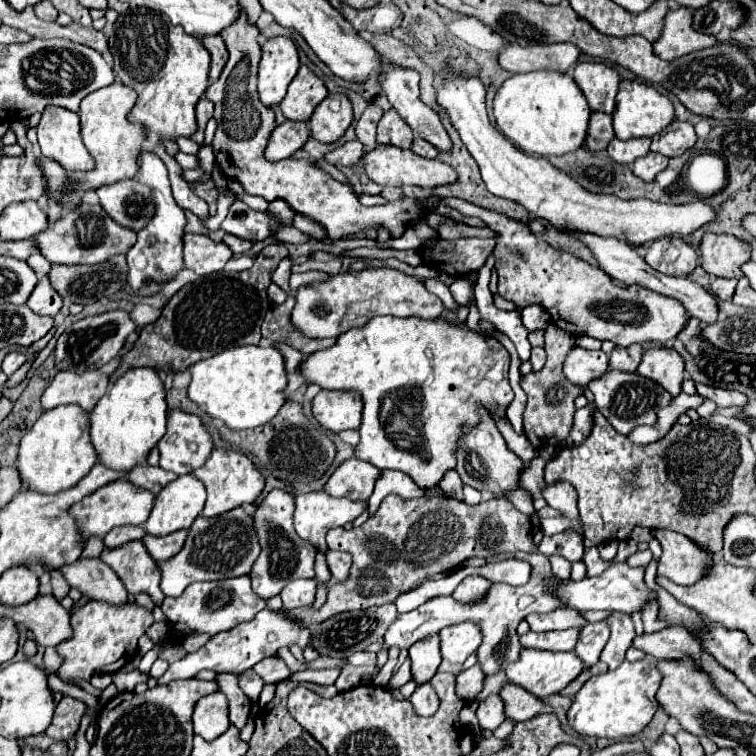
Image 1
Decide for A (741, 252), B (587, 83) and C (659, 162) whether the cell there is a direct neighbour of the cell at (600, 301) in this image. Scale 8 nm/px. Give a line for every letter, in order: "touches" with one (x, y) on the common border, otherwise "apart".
A: apart
B: apart
C: apart

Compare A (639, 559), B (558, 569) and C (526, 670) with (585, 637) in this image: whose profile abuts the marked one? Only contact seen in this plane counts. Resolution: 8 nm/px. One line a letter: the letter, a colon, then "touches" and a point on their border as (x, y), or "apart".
A: apart
B: apart
C: touches (578, 658)

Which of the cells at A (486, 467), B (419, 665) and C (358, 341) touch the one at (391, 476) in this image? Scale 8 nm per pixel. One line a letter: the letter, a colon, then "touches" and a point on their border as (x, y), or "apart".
A: apart
B: apart
C: touches (407, 474)

